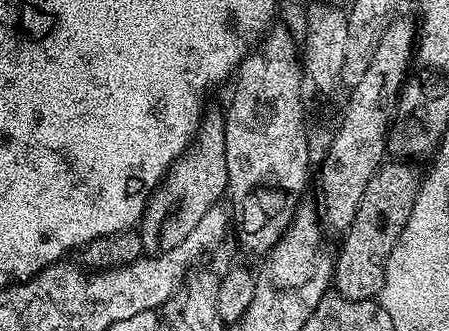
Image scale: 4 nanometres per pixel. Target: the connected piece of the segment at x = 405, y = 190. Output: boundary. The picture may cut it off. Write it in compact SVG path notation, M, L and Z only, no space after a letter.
M397 158L384 162L372 174L372 182L364 189L364 195L360 198L360 206L356 209L356 218L352 226L347 228L341 237L342 249L337 249L334 261L334 278L332 288L337 295L343 296L346 300L374 300L377 292L386 284L386 263L402 236L402 231L409 229L414 215L414 203L420 183L420 172L417 172L415 165L410 162L403 162Z

